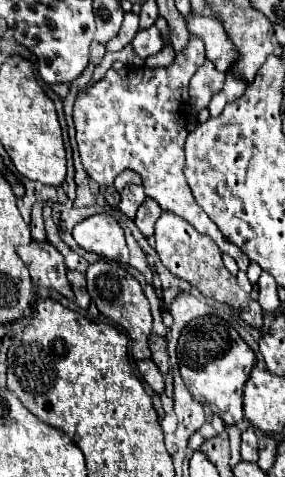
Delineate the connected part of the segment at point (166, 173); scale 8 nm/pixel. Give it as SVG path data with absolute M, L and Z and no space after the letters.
M190 34L184 50L176 52L174 64L166 68L122 68L120 72L108 70L106 76L88 86L74 104L76 142L80 148L82 164L88 176L100 186L112 186L114 178L124 170L140 174L146 196L156 200L164 212L174 212L190 222L200 234L210 236L224 254L230 254L240 270L248 270L250 260L238 246L226 242L218 226L194 202L186 178L182 174L182 142L186 140L186 90L188 82L206 60L204 40Z

